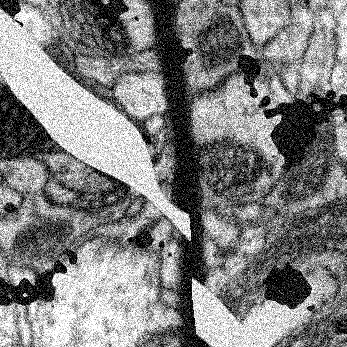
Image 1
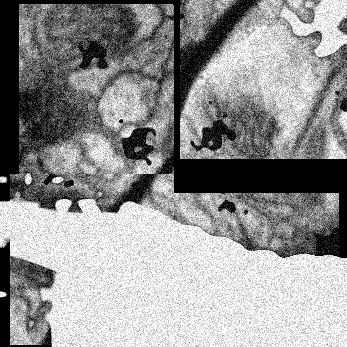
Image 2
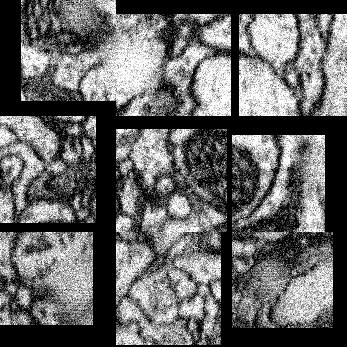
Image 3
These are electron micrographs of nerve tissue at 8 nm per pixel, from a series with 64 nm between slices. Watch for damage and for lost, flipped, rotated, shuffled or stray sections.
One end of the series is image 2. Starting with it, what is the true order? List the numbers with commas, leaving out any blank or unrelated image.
2, 1, 3

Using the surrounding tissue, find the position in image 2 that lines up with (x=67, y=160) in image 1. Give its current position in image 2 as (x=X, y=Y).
(x=93, y=137)

